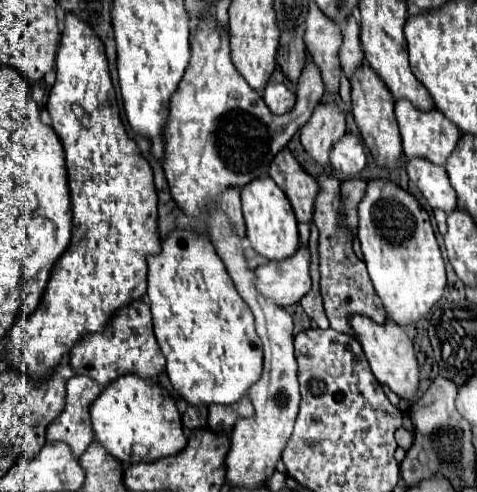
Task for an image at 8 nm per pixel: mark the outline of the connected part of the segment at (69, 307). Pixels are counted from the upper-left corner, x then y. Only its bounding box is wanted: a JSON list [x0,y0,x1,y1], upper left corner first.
[7,12,159,380]

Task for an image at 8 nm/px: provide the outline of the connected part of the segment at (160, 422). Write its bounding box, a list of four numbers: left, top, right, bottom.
[91,374,187,464]

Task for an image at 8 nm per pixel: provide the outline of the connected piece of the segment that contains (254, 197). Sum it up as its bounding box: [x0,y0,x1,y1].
[241,176,299,260]

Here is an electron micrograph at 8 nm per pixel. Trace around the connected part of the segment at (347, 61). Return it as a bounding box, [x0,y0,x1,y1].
[339,16,363,76]

